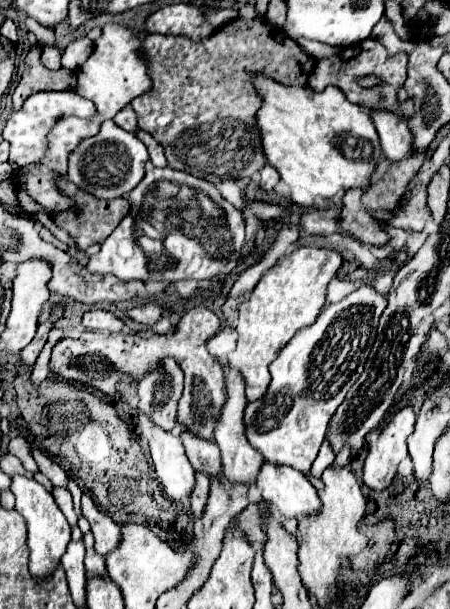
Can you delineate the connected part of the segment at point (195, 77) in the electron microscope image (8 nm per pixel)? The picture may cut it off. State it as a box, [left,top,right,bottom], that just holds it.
[131,18,315,184]

